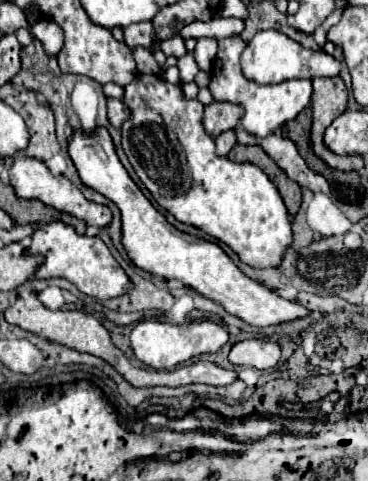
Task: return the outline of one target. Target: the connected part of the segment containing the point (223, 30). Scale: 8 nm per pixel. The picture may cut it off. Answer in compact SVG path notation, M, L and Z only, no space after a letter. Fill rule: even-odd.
M215 16L207 22L195 20L195 24L187 24L187 28L183 28L183 32L179 32L179 36L183 40L191 40L191 38L195 38L195 40L199 40L199 38L221 40L221 38L235 36L235 34L241 34L241 32L243 32L243 20Z

